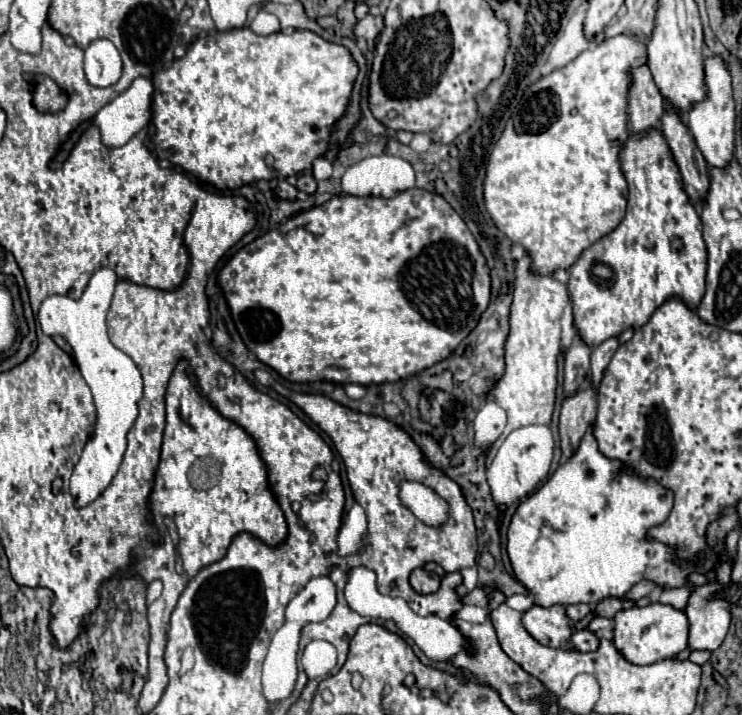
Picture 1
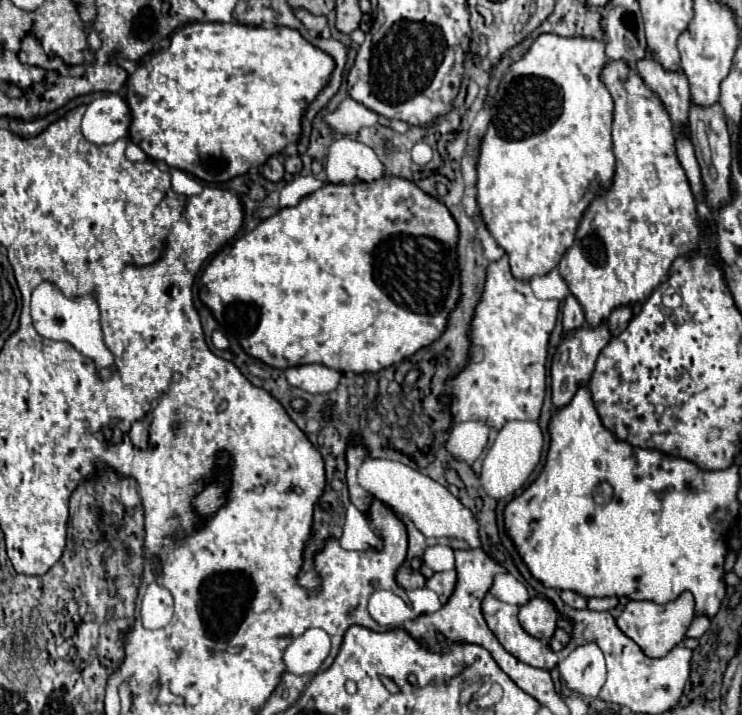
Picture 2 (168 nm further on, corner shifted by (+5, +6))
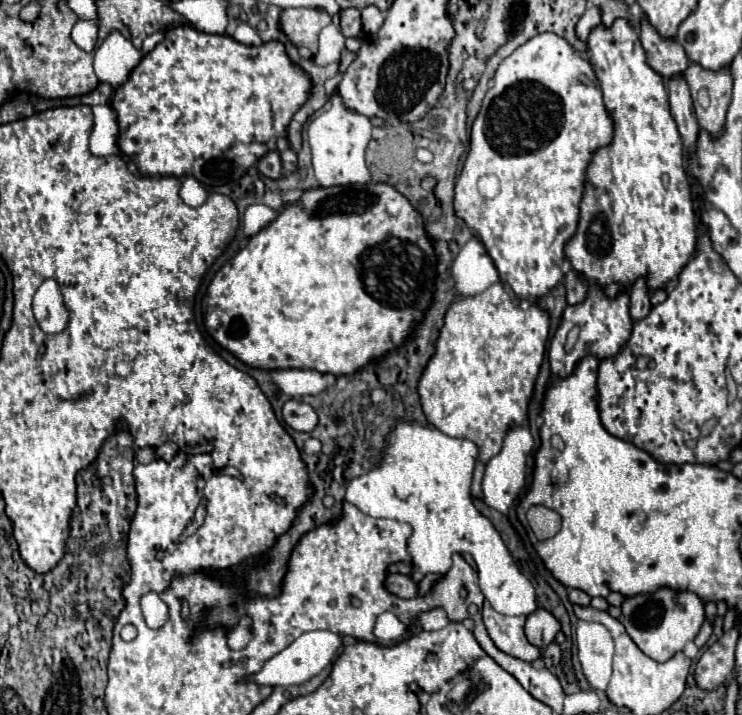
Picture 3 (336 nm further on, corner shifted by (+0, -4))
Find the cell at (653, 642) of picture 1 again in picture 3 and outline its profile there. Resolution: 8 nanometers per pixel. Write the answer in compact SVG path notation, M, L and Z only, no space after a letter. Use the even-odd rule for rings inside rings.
M658 588L650 594L628 596L622 602L622 624L636 646L656 662L670 660L688 642L692 642L704 622L704 604L694 592L676 592L672 588Z

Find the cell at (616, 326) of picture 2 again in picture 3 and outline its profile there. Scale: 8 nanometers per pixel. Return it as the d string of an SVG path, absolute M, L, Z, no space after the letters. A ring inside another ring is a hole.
M638 278L632 284L632 288L630 288L630 314L634 320L640 320L650 312L650 308L652 308L650 294L652 292L646 284L646 278Z

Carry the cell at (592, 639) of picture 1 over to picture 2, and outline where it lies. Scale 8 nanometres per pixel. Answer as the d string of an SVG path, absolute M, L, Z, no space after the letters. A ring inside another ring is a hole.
M557 628L555 634L553 634L553 638L551 638L551 650L559 652L559 650L563 650L569 642L571 642L571 634L569 634L567 630L563 630L563 628Z

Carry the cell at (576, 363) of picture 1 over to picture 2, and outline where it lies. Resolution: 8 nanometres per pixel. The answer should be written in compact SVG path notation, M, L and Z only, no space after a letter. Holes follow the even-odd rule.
M569 296L563 304L563 334L569 334L573 330L579 330L585 326L585 316L583 310L579 306L579 302Z

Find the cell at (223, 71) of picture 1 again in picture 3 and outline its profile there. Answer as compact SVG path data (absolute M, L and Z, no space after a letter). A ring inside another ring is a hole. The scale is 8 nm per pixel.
M172 26L166 30L164 40L152 52L142 56L140 64L130 72L128 80L120 88L114 90L114 94L110 98L110 106L118 116L118 128L120 128L118 148L130 162L136 164L140 174L144 174L144 176L162 174L162 176L178 176L178 178L182 174L192 174L206 188L212 188L212 186L228 184L228 182L242 178L246 174L246 170L250 166L254 166L266 152L276 150L276 140L280 136L286 136L286 124L290 124L290 116L294 116L294 112L306 102L306 96L310 96L310 78L298 66L294 66L290 62L290 58L284 52L284 46L280 42L260 44L258 48L254 48L254 46L244 46L226 34L206 34L206 32L198 32L190 26Z

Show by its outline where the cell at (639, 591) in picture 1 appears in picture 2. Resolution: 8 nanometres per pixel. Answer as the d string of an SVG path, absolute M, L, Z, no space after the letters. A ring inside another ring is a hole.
M591 598L589 600L589 610L597 610L597 612L605 612L605 610L613 610L617 606L617 598Z

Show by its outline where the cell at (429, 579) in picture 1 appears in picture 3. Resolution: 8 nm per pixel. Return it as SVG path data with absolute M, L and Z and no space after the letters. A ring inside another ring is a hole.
M388 574L386 580L388 580L388 592L390 594L396 594L400 598L414 598L418 594L418 588L410 580L410 576L404 576L404 574Z

